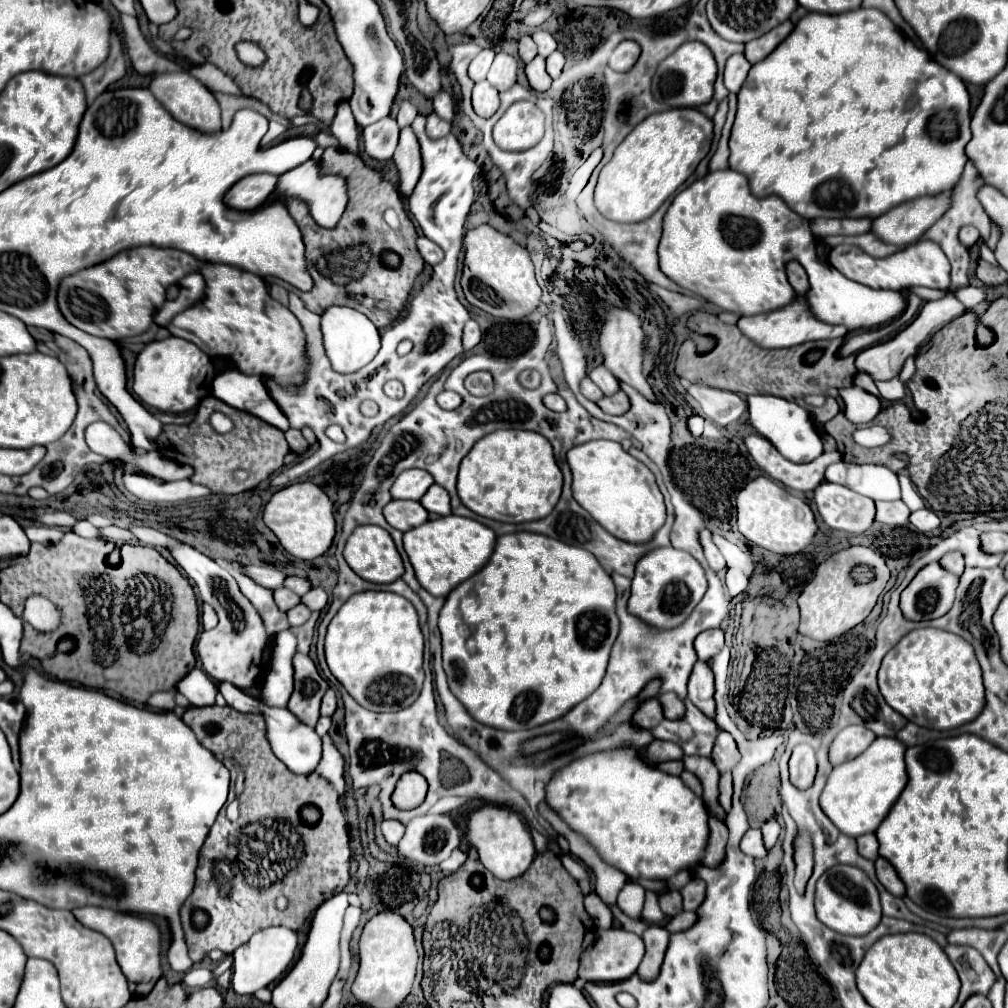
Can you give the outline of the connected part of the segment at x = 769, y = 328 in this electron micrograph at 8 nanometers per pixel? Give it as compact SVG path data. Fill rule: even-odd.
M789 263L787 265L787 277L789 281L795 281L795 301L791 301L789 305L777 309L777 311L767 311L767 313L759 313L759 315L749 315L749 317L741 317L739 319L739 329L743 331L743 335L747 335L751 341L755 341L759 347L765 349L783 349L783 347L793 347L793 345L801 345L807 341L819 341L819 339L835 339L835 337L843 337L847 335L847 327L839 327L839 325L829 325L819 321L813 311L809 311L809 303L805 293L809 291L809 281L807 281L807 273L799 263Z

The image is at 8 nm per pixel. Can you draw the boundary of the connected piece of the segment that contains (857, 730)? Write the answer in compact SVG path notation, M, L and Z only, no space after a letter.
M861 725L845 727L835 735L835 739L829 745L831 765L841 765L849 759L855 759L869 747L869 743L873 743L873 739L875 735L867 727L861 727Z

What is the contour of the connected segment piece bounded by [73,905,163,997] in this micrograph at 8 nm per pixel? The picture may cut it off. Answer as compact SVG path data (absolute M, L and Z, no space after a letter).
M85 905L85 907L73 909L73 915L81 925L95 929L95 931L101 931L113 943L113 947L117 951L119 967L129 981L131 993L135 997L149 995L153 985L163 975L163 971L161 971L161 931L159 931L159 927L151 919L137 917L137 915L131 915L131 913L123 913L123 911L109 909L109 907Z

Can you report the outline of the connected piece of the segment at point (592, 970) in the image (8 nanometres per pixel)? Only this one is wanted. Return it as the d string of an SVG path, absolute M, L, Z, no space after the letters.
M597 929L595 933L595 943L581 955L581 965L579 965L579 977L585 981L597 981L597 983L613 983L613 981L623 981L629 975L633 975L639 967L645 955L645 943L639 935L625 931L625 929Z

